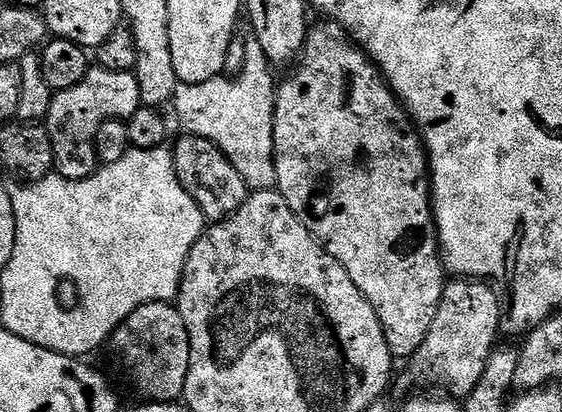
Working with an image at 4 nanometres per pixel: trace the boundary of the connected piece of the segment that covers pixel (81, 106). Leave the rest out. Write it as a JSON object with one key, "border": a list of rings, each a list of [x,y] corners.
{"border":[[[92,67],[76,87],[57,90],[44,122],[52,139],[53,172],[69,181],[90,177],[100,165],[94,146],[96,131],[100,131],[105,121],[125,121],[141,108],[140,83],[133,72],[117,73]]]}

